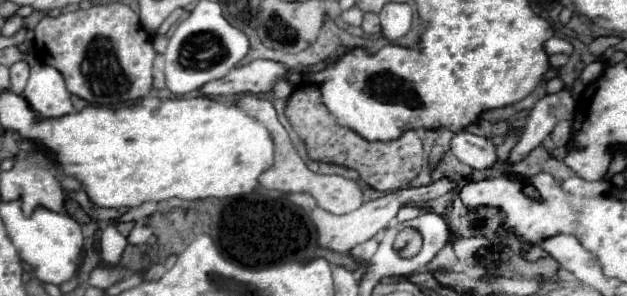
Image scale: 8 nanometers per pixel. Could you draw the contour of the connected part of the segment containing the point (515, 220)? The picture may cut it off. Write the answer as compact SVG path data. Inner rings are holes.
M539 173L531 176L531 184L538 189L540 201L530 199L522 193L524 187L521 181L511 181L505 177L490 177L476 181L472 185L462 187L460 199L466 205L466 209L478 209L478 207L498 207L504 211L506 221L498 229L500 239L508 239L514 235L520 241L528 243L542 243L548 237L554 237L558 233L574 233L576 231L576 213L570 205L570 195L560 189L554 177L548 173Z

